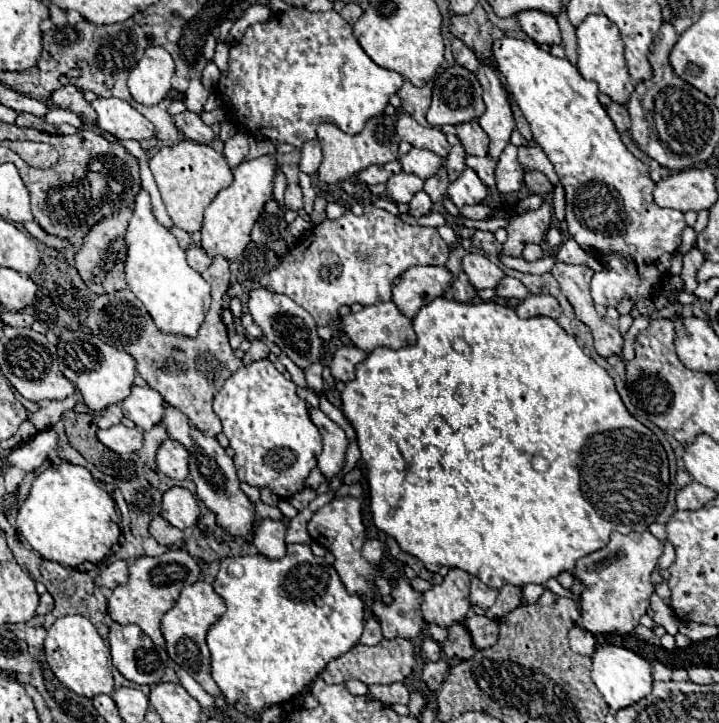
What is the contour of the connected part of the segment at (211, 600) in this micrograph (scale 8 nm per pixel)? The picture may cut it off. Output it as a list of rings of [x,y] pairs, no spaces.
[[[197,581],[181,591],[181,597],[177,603],[163,615],[161,619],[161,631],[165,637],[165,649],[169,657],[183,669],[187,671],[209,695],[221,695],[219,687],[215,685],[211,677],[211,659],[209,659],[209,647],[205,647],[205,635],[213,623],[225,613],[225,603],[223,599],[213,591],[211,583],[207,581]]]

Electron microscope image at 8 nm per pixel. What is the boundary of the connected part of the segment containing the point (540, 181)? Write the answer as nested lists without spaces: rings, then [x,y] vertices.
[[[529,171],[525,173],[525,185],[533,191],[533,193],[539,193],[539,195],[547,195],[553,191],[553,185],[549,183],[549,179],[539,173],[539,171]]]

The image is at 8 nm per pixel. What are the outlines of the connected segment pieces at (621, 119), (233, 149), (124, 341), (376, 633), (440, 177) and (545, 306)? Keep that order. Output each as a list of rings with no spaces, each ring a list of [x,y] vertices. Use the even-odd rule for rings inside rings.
[[[611,103],[605,107],[609,111],[609,117],[613,119],[613,125],[617,131],[627,131],[629,127],[629,113],[627,113],[627,107],[625,105],[619,105],[619,103]]]
[[[235,133],[231,139],[225,141],[223,155],[225,155],[229,167],[235,169],[245,159],[247,153],[249,153],[249,141],[247,141],[247,137],[243,133]]]
[[[215,257],[203,273],[203,279],[211,285],[213,301],[205,323],[201,325],[199,335],[195,339],[163,335],[161,331],[157,331],[151,315],[143,307],[143,303],[131,293],[131,289],[99,295],[89,309],[87,325],[95,337],[109,343],[111,347],[129,353],[137,361],[137,373],[147,381],[149,387],[159,391],[169,405],[179,407],[197,429],[201,429],[209,437],[215,437],[217,433],[221,433],[221,421],[213,413],[211,403],[217,391],[221,389],[221,373],[225,383],[225,379],[229,379],[229,375],[233,375],[233,371],[237,371],[243,363],[233,355],[233,349],[227,341],[227,329],[221,321],[223,297],[231,283],[229,263],[221,257]]]
[[[369,617],[365,621],[365,631],[363,631],[359,643],[363,643],[363,645],[377,645],[377,643],[381,643],[381,639],[383,639],[381,623],[377,623],[375,617]]]
[[[441,165],[437,175],[425,179],[423,191],[431,197],[433,203],[439,203],[447,195],[447,187],[449,187],[449,179],[447,179],[447,173],[445,173],[445,165]]]
[[[529,295],[519,307],[517,307],[517,315],[521,319],[529,319],[529,317],[551,317],[551,319],[559,319],[561,317],[561,305],[557,303],[555,297],[551,295]]]

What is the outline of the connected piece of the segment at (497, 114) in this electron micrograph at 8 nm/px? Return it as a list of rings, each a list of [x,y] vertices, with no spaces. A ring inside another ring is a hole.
[[[479,59],[477,79],[483,87],[483,101],[487,107],[487,111],[479,117],[479,125],[489,137],[489,155],[493,159],[499,159],[515,129],[515,119],[511,113],[507,93],[501,85],[499,73],[483,59]]]

